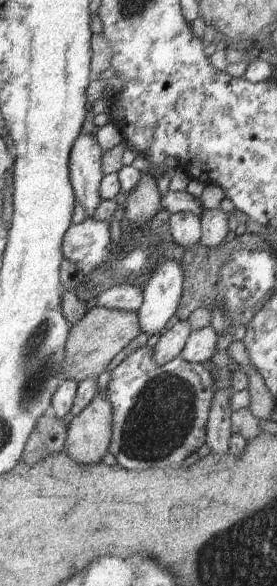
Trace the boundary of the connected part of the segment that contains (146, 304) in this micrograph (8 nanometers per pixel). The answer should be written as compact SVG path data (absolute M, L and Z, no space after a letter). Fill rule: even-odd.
M158 257L156 262L152 262L150 266L156 266L152 277L148 281L143 290L143 302L137 311L139 326L142 332L148 335L160 335L166 327L166 323L175 316L180 297L182 297L182 281L183 270L180 264L172 257Z

